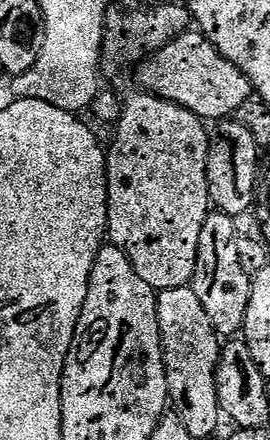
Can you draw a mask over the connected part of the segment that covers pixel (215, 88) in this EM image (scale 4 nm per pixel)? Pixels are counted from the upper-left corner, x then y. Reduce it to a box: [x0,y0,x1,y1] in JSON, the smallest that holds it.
[136,30,253,122]

